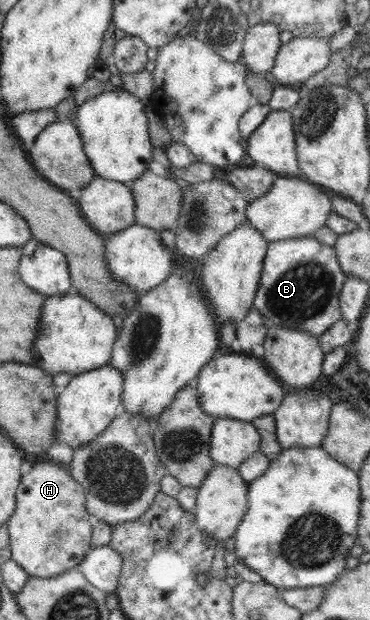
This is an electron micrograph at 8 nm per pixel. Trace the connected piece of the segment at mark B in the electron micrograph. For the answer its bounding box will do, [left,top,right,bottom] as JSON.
[253,236,347,338]

